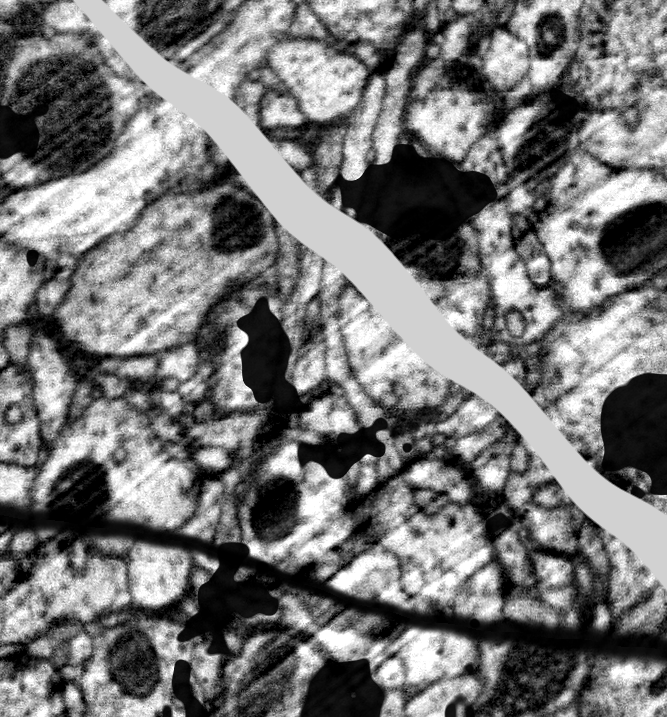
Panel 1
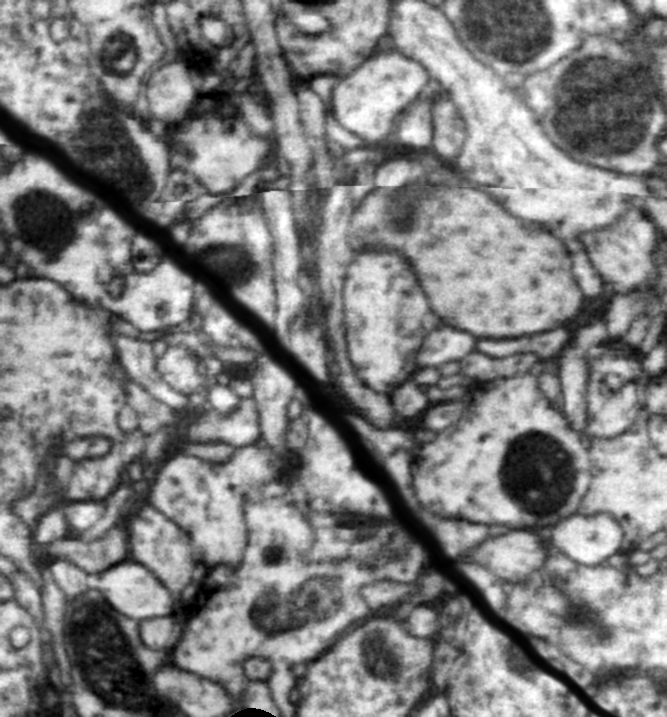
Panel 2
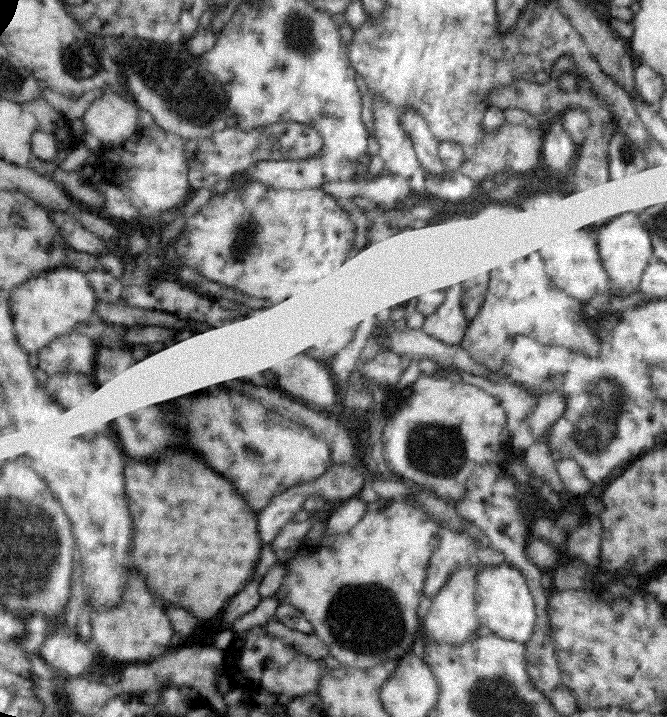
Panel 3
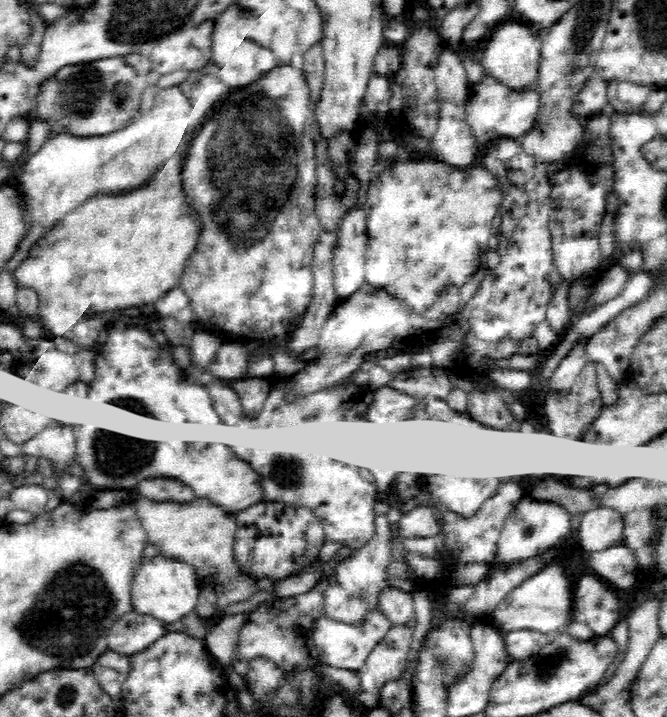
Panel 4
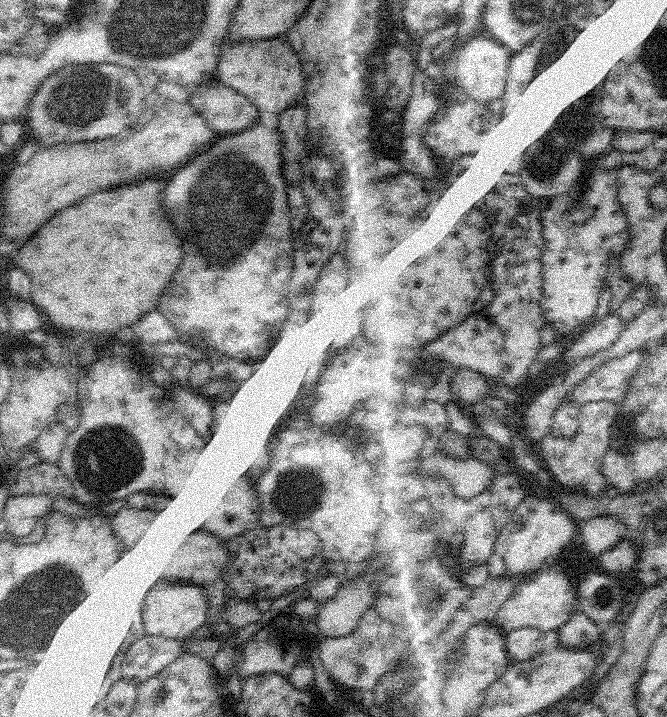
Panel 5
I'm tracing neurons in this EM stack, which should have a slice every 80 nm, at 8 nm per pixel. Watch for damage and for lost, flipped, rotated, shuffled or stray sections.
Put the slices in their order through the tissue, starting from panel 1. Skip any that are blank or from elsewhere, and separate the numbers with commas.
1, 2, 3, 5, 4

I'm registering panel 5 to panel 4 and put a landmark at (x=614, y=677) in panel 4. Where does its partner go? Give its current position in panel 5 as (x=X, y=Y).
(x=613, y=674)

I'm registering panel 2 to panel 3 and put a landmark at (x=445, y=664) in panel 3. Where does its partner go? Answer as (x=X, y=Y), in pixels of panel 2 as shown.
(x=555, y=558)

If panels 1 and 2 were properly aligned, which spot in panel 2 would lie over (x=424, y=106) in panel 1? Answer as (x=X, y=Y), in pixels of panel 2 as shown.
(x=256, y=134)

